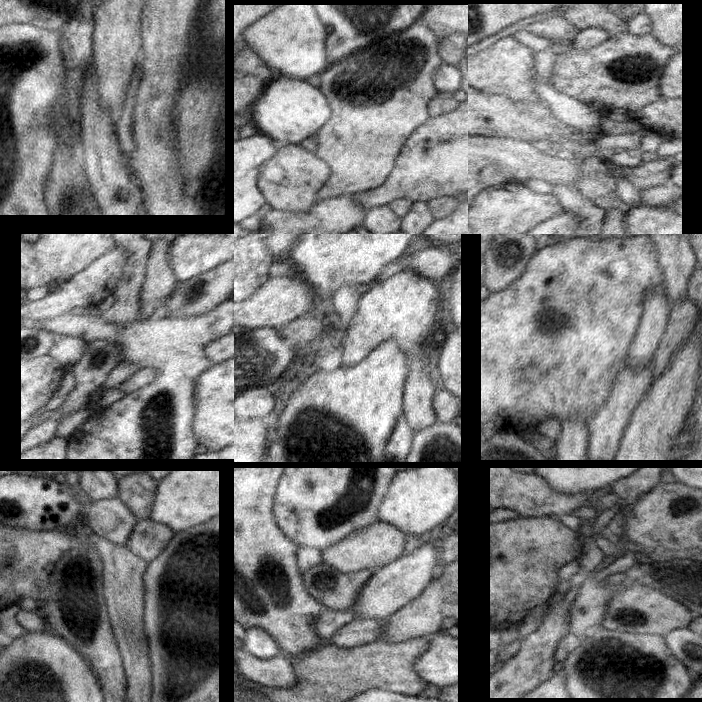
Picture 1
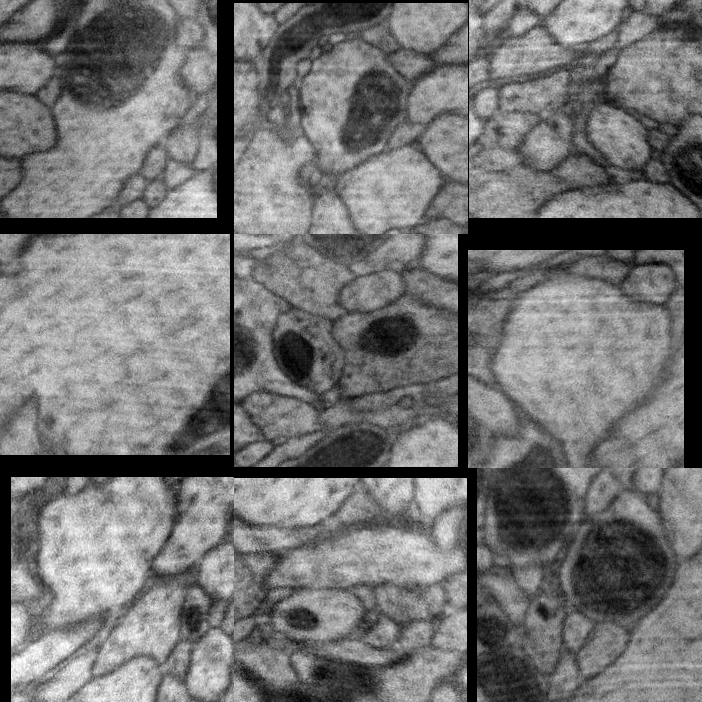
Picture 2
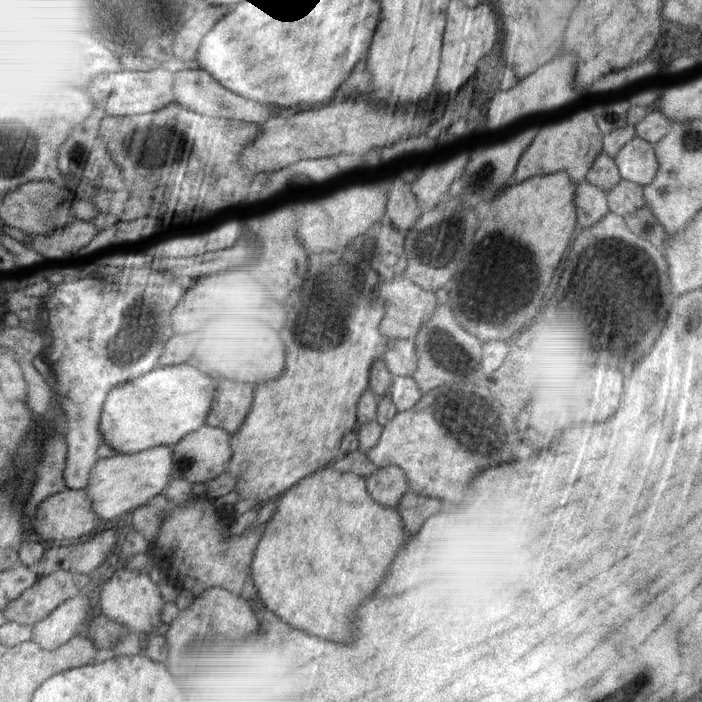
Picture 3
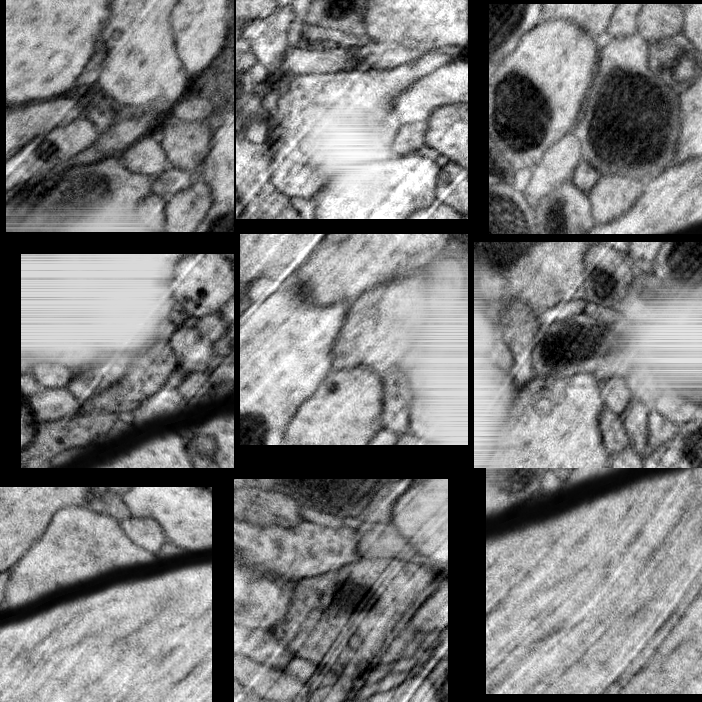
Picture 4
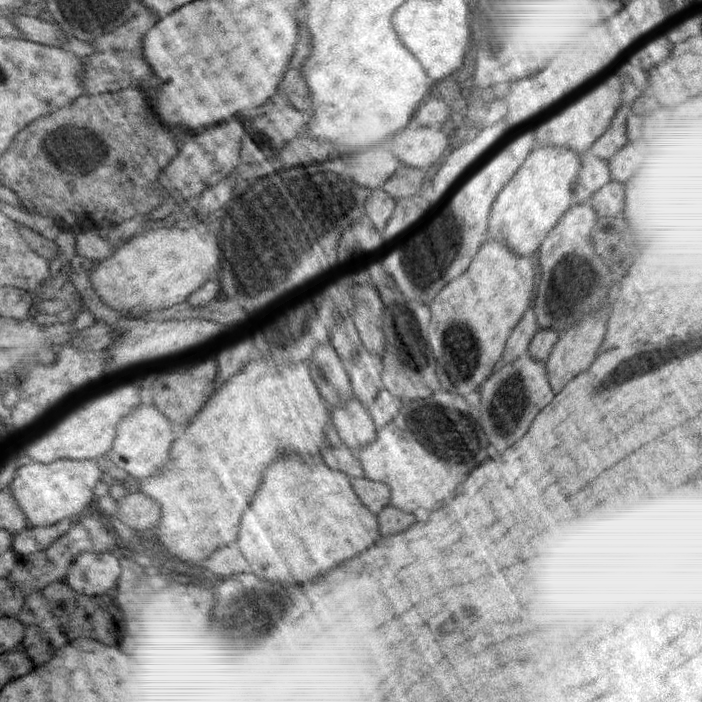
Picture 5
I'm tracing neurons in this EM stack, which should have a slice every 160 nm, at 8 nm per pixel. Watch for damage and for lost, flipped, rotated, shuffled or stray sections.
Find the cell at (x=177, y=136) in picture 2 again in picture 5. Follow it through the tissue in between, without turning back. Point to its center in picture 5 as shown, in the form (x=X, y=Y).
(x=367, y=303)

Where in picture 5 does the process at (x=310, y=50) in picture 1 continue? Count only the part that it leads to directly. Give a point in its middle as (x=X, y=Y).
(x=156, y=271)

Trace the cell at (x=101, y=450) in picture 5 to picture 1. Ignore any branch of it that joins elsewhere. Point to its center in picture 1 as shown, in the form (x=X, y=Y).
(x=233, y=408)

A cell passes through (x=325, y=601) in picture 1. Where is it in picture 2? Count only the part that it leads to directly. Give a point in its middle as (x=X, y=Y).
(x=541, y=97)

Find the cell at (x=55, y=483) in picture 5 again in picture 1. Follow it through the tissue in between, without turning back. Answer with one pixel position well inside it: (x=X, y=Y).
(x=421, y=499)

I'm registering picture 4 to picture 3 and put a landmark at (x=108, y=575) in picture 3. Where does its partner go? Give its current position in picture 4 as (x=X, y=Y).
(x=143, y=404)

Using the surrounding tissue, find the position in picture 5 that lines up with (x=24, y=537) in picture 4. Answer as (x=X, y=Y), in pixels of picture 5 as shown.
(x=260, y=502)

